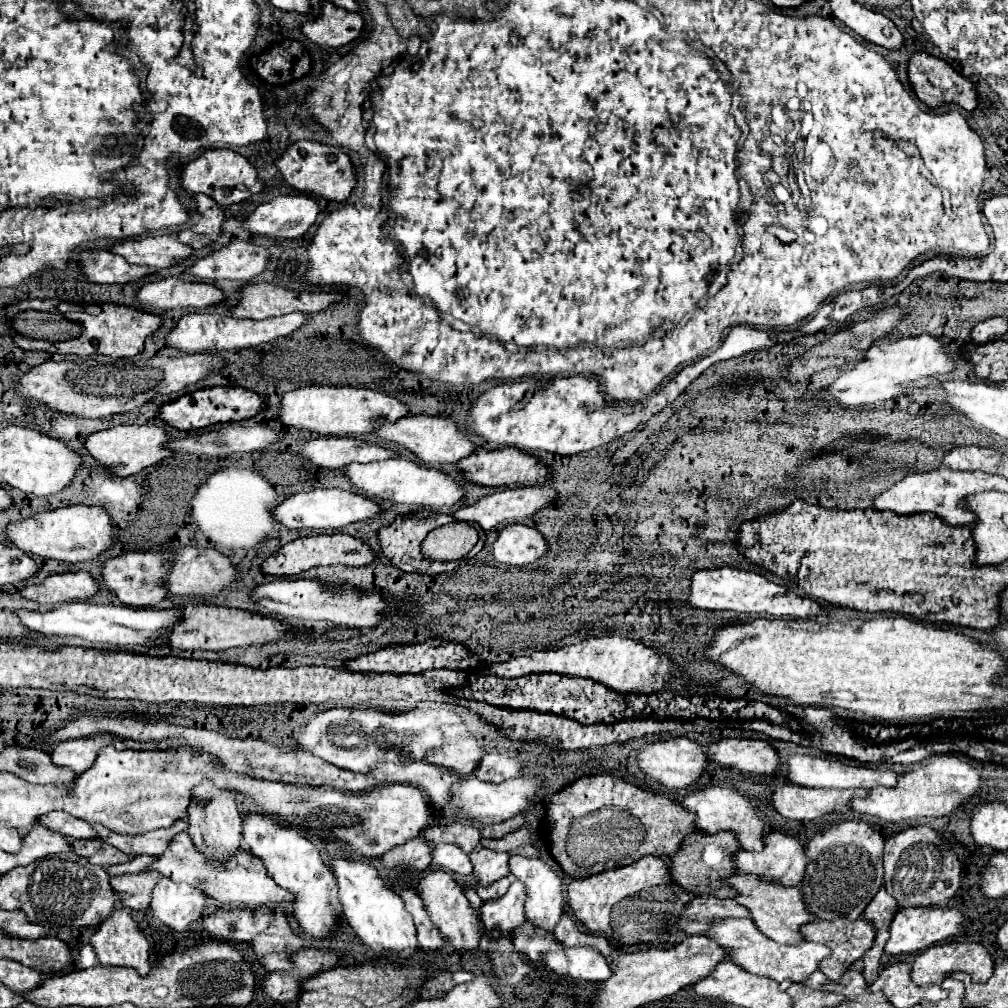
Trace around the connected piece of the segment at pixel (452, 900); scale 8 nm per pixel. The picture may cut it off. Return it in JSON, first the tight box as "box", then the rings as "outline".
{"box":[418,870,482,950],"outline":[[[444,870],[428,872],[418,884],[418,894],[420,894],[424,908],[430,914],[432,922],[438,926],[440,934],[450,938],[452,946],[456,950],[474,950],[478,946],[482,932],[478,926],[478,920],[476,920],[476,910],[470,908],[470,902],[466,900],[462,888],[458,886],[458,882],[452,878],[450,872],[444,872]]]}

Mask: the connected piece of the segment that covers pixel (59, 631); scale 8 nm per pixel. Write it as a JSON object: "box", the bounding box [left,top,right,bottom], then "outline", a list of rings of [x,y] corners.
{"box":[14,602,178,648],"outline":[[[62,602],[58,608],[48,612],[38,610],[14,610],[20,622],[36,630],[42,636],[80,636],[94,644],[108,644],[108,646],[124,646],[132,648],[136,644],[146,646],[160,646],[166,642],[172,626],[178,620],[178,610],[158,610],[158,608],[130,608],[124,604],[92,604],[92,602]]]}

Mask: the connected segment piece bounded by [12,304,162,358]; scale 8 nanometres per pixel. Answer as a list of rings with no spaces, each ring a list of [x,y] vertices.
[[[88,304],[78,310],[66,312],[66,318],[72,322],[78,322],[82,326],[82,334],[78,338],[66,340],[66,342],[50,342],[50,340],[32,340],[24,338],[20,334],[12,332],[14,344],[22,350],[40,350],[40,352],[50,352],[50,354],[80,354],[80,356],[90,356],[90,354],[104,354],[112,358],[132,358],[142,352],[144,340],[162,324],[160,316],[156,314],[146,314],[140,312],[132,306],[120,306],[120,304]]]

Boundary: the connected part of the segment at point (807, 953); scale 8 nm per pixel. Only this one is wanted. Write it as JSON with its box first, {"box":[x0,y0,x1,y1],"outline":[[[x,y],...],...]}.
{"box":[704,918,832,982],"outline":[[[728,918],[728,920],[714,922],[714,926],[704,934],[712,936],[720,946],[724,946],[728,950],[730,960],[734,960],[736,964],[740,964],[742,968],[746,968],[752,974],[768,976],[776,982],[782,982],[786,978],[792,982],[802,982],[818,970],[818,964],[824,958],[828,958],[832,954],[832,950],[828,946],[818,944],[818,942],[804,942],[798,946],[778,944],[778,942],[770,940],[768,936],[764,936],[750,918]]]}

